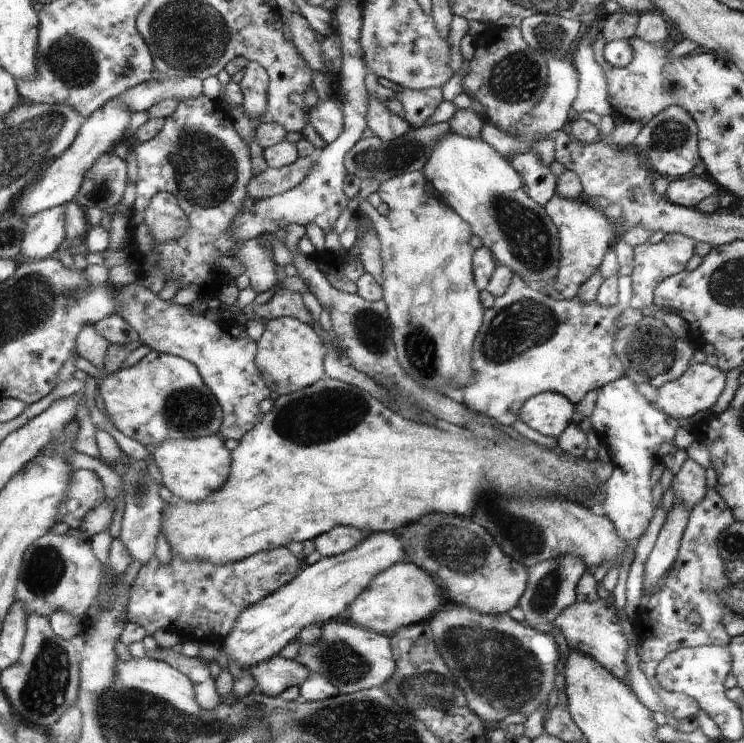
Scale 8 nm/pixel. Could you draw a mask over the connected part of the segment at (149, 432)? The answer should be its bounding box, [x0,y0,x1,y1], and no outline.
[100,349,221,445]

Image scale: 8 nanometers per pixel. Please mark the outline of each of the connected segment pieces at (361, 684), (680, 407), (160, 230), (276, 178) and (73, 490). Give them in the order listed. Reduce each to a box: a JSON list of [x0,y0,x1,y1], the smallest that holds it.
[[297,618,396,694],[651,363,725,420],[143,192,188,242],[248,157,311,199],[56,470,105,529]]

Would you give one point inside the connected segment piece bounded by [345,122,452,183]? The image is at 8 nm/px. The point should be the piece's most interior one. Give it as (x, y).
(375, 158)

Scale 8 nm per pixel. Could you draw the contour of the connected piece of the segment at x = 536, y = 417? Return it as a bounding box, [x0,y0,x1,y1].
[520,392,575,436]

